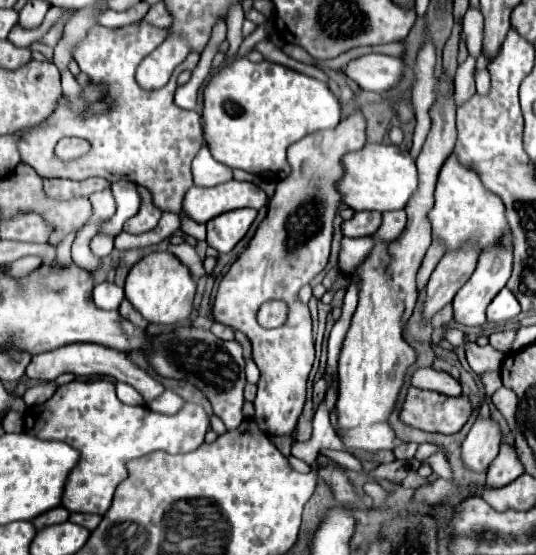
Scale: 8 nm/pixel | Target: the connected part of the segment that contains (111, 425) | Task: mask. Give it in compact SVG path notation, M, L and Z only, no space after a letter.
M74 379L68 385L60 385L52 399L48 399L42 405L32 405L24 413L24 431L28 435L44 439L44 441L64 441L70 447L74 447L76 451L80 451L78 463L68 473L60 505L66 507L70 513L76 511L76 513L96 513L96 515L104 515L108 511L116 485L128 477L126 461L154 453L154 451L166 451L170 455L190 453L204 443L204 435L206 435L208 427L210 427L208 415L196 403L186 403L184 411L180 411L176 415L154 413L146 405L140 405L140 407L124 405L116 397L114 383L104 381L104 379L98 379L98 381L78 381L78 379Z

